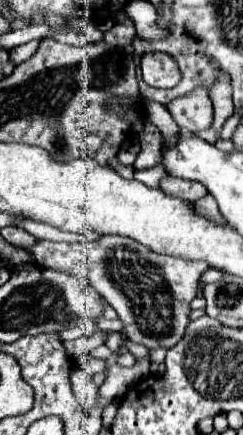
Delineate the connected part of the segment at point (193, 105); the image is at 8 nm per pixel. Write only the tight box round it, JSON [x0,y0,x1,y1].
[166,88,212,132]

